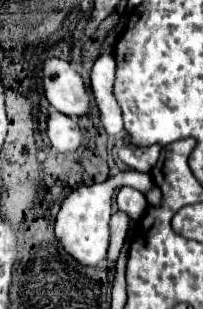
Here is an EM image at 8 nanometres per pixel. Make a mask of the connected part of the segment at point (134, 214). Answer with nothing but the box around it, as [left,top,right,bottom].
[117,187,147,223]

